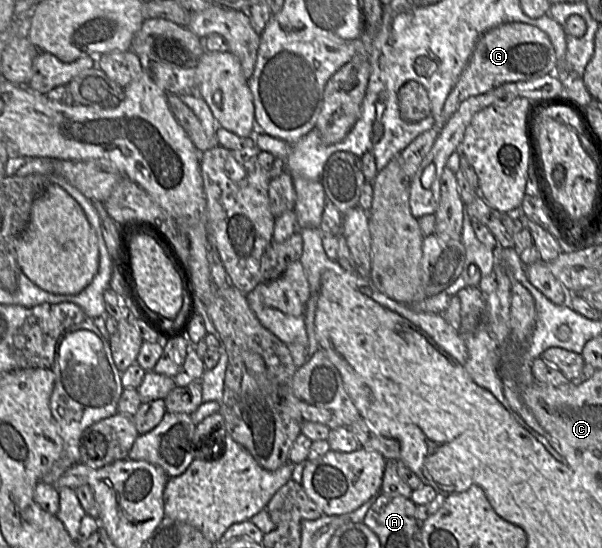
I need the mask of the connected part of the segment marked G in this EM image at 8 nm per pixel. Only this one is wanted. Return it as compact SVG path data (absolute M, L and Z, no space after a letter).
M510 22L486 31L478 39L467 65L449 93L441 116L433 122L430 129L416 137L400 152L399 163L409 182L425 155L431 150L442 127L463 101L472 96L485 94L504 83L527 81L555 74L556 68L557 59L553 45L546 33L539 28L526 23Z

